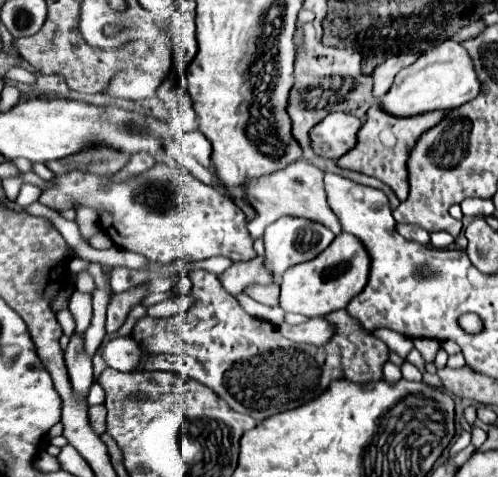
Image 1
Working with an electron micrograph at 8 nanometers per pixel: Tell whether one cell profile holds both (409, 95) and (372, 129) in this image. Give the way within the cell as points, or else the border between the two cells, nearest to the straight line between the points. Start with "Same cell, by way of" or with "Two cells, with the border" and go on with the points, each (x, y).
Two cells, with the border (380, 105), (381, 108), (385, 110), (385, 112), (391, 113), (393, 116), (398, 117), (411, 117), (425, 112), (449, 110)

